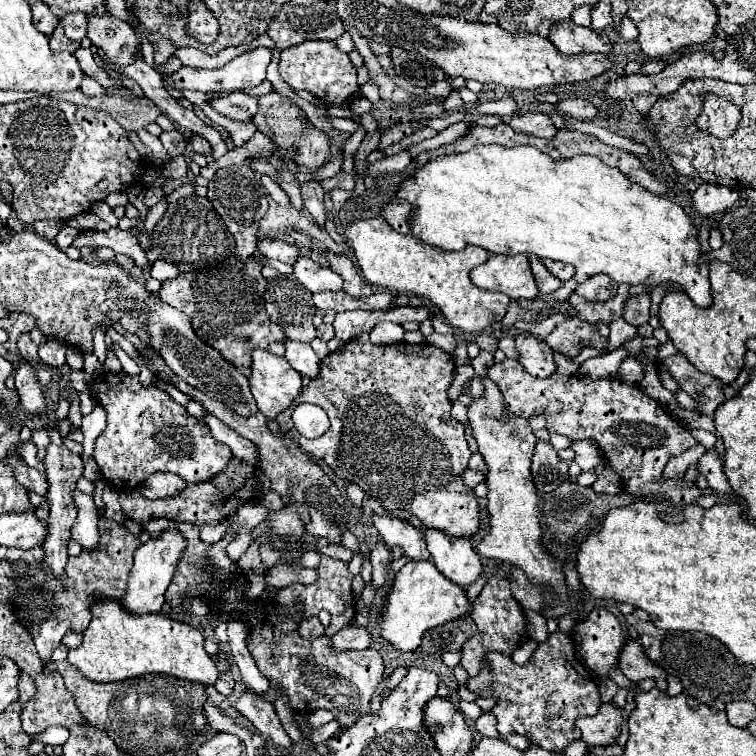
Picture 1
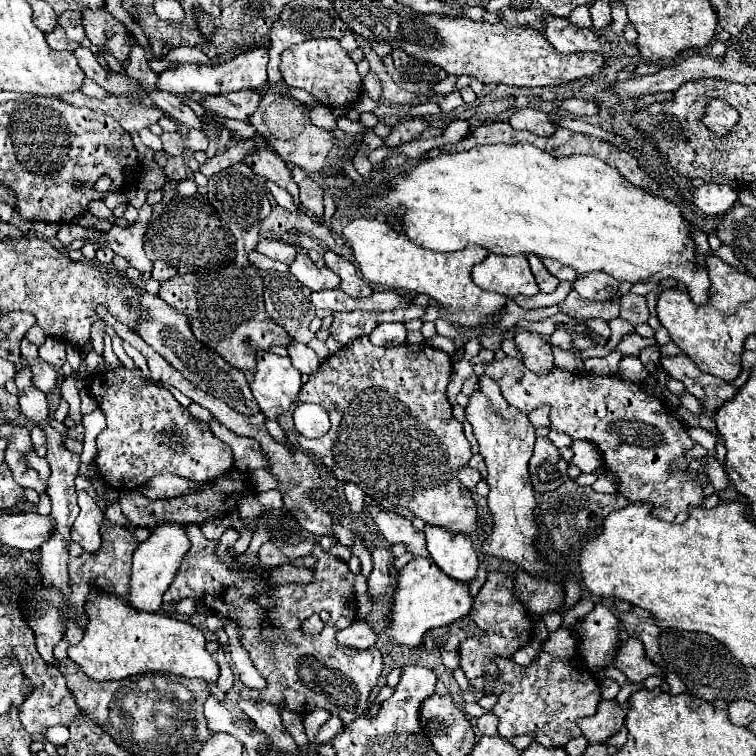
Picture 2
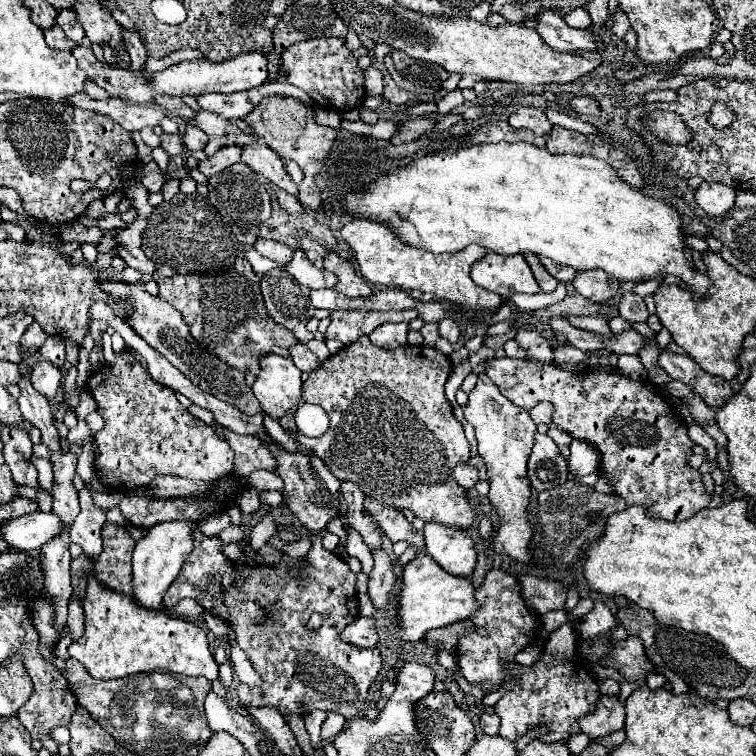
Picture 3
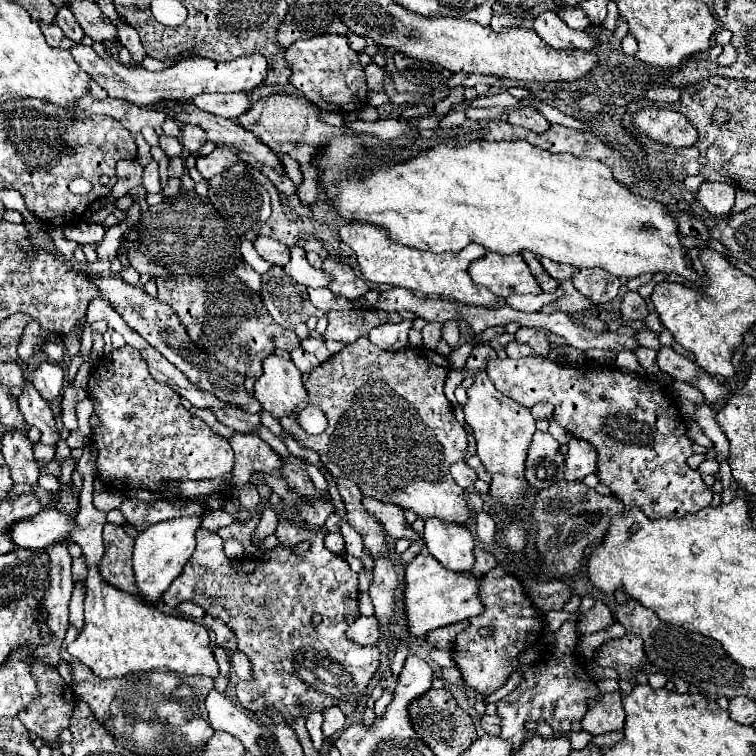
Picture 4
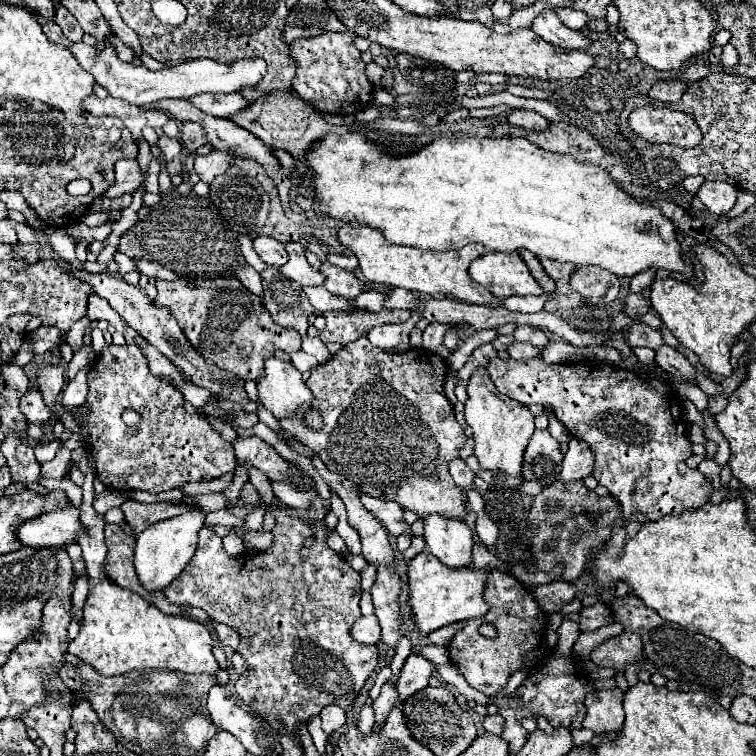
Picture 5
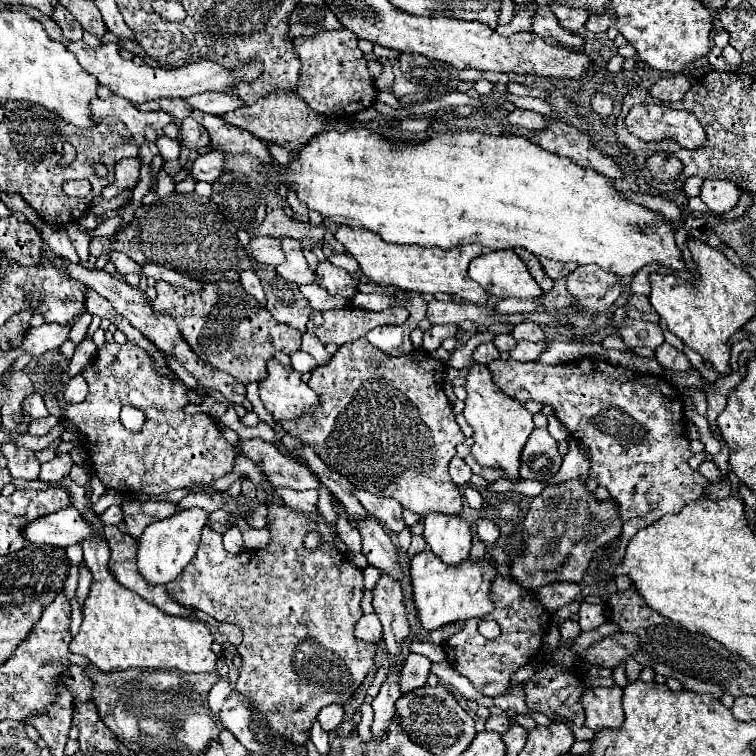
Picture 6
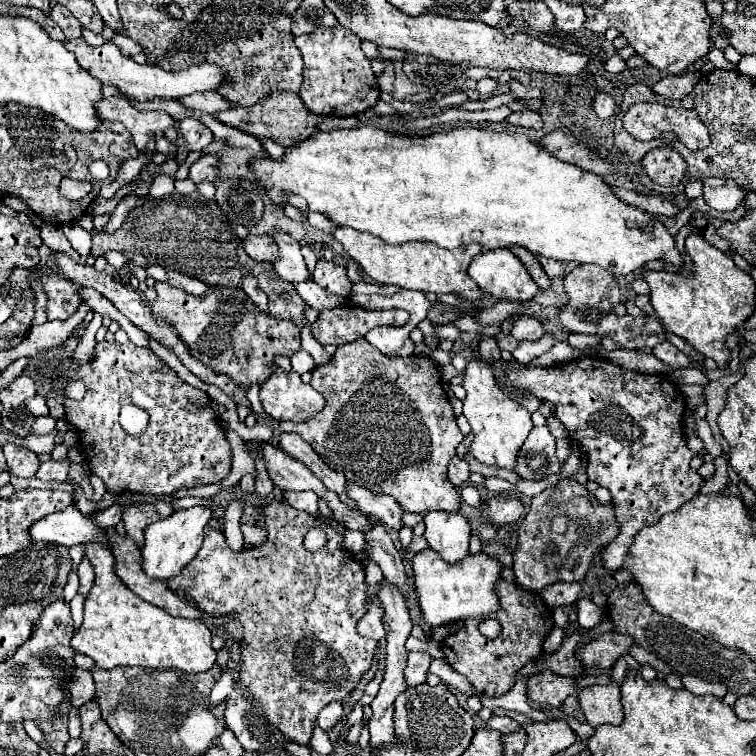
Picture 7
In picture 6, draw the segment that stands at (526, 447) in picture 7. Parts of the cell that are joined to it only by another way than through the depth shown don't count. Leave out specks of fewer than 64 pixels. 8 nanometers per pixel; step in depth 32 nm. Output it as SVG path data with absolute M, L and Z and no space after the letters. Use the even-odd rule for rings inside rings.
M534 428L520 456L520 478L548 482L560 470L562 460L548 428Z

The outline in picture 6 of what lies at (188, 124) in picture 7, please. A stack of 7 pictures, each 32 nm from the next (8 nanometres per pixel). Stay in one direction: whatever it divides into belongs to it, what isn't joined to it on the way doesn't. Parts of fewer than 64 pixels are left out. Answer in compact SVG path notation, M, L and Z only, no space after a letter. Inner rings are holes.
M192 118L182 120L182 124L180 124L180 138L182 138L182 144L188 150L198 150L202 146L210 146L208 130L202 124L198 124L196 120L192 120Z

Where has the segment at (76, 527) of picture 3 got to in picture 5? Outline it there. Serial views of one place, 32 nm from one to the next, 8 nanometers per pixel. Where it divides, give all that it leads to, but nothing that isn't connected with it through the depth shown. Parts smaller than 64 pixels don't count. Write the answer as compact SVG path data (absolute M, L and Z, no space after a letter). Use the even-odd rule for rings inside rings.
M86 472L84 480L84 504L80 508L80 520L88 528L78 544L84 552L86 570L90 574L90 592L84 604L84 620L80 634L70 642L68 652L80 656L86 664L94 666L102 676L114 676L128 670L180 670L186 674L216 674L218 662L212 654L210 630L184 616L166 616L156 606L148 604L142 596L112 584L104 576L104 560L108 548L104 542L104 518L92 508L94 474Z

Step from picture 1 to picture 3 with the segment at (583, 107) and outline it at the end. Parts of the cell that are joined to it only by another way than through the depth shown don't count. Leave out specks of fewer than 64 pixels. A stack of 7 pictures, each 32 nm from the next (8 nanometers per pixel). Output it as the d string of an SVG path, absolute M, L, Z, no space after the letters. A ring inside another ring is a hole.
M592 96L574 98L574 100L570 100L570 106L572 106L576 112L580 112L580 114L594 114L594 112L598 112L598 110L600 110L598 100L596 100L596 98L592 98Z

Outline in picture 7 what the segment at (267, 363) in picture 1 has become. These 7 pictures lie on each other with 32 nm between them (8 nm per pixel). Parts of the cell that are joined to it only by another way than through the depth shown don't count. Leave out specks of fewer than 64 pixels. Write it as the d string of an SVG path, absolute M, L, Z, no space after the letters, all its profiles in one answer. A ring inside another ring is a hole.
M274 366L274 374L260 388L264 412L274 420L310 420L324 408L324 396L310 384L300 380L296 372L282 372Z

